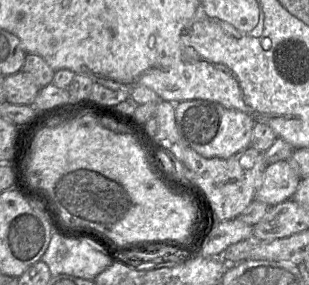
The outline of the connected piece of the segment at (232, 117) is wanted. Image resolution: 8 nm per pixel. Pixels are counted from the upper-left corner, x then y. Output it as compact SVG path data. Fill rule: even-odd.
M197 99L175 103L175 118L182 139L191 149L205 158L221 159L230 158L251 145L256 123L251 116L242 111Z

